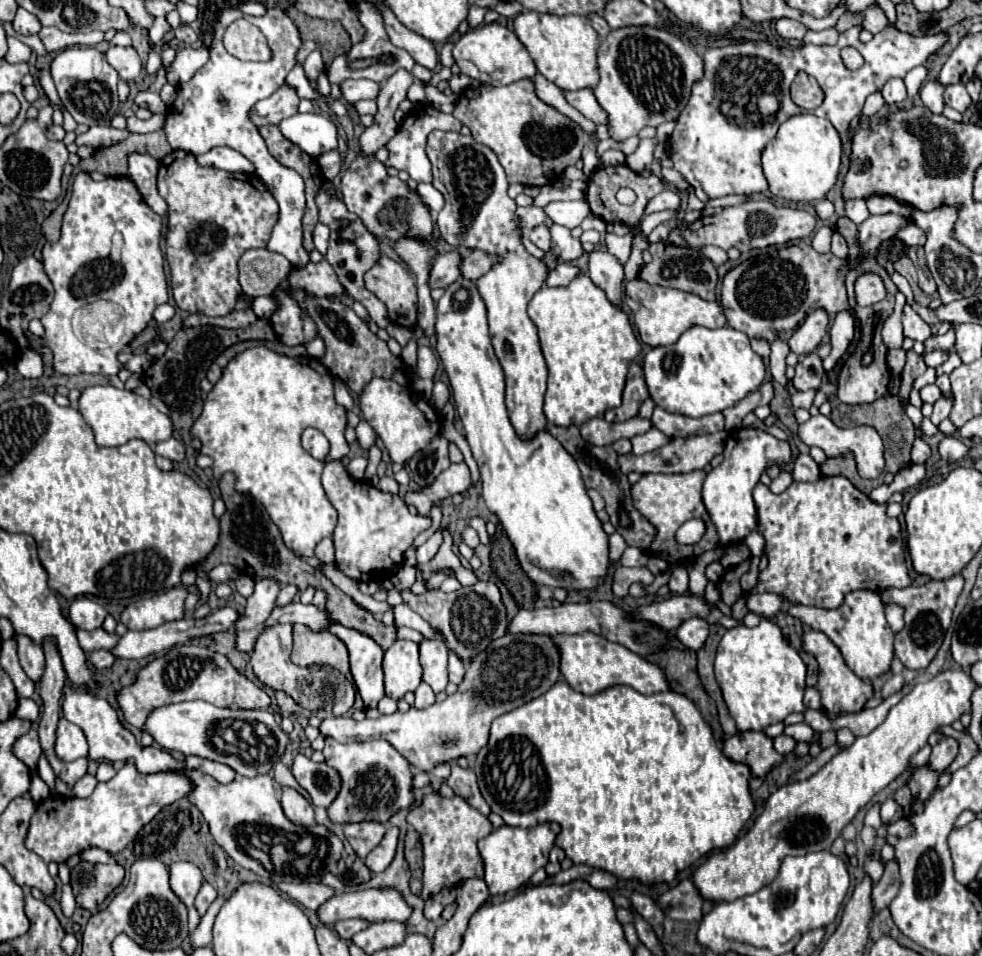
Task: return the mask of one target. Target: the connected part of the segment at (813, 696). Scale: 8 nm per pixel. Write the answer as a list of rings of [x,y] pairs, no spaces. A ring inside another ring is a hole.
[[[815,687],[805,689],[805,707],[807,709],[821,709],[821,699],[819,699],[819,691]]]

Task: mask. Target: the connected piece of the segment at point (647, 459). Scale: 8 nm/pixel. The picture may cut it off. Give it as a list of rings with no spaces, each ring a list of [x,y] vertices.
[[[717,431],[717,433],[711,433],[711,435],[673,439],[669,445],[663,445],[663,447],[651,451],[651,453],[639,455],[639,457],[633,455],[633,453],[621,455],[619,457],[619,465],[621,465],[623,473],[631,473],[631,471],[637,471],[637,473],[663,473],[663,475],[669,475],[669,473],[689,473],[689,471],[703,469],[715,455],[723,453],[725,439],[727,439],[725,431]]]

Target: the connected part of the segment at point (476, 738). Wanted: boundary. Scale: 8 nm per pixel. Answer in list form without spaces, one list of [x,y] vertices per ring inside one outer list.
[[[505,635],[505,637],[489,643],[489,647],[485,651],[477,653],[467,663],[467,671],[465,671],[463,681],[459,683],[457,693],[449,695],[443,703],[433,703],[431,707],[421,709],[421,711],[411,707],[407,713],[395,711],[393,715],[381,715],[379,719],[363,719],[363,721],[355,721],[351,717],[327,717],[321,721],[319,731],[323,737],[333,737],[339,743],[371,741],[371,739],[383,737],[409,761],[409,765],[413,769],[431,771],[441,763],[451,763],[465,755],[477,755],[477,751],[489,739],[489,727],[495,717],[529,703],[537,695],[543,695],[559,677],[561,677],[559,675],[559,655],[557,655],[557,647],[553,645],[551,637],[547,637],[547,635]]]

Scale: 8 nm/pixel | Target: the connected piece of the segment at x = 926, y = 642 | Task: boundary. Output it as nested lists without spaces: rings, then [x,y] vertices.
[[[955,575],[945,581],[929,581],[919,587],[889,589],[881,593],[883,601],[899,603],[905,607],[905,627],[901,633],[895,635],[895,655],[907,669],[925,669],[933,661],[943,643],[945,631],[949,629],[951,615],[961,589],[963,589],[963,577]]]

